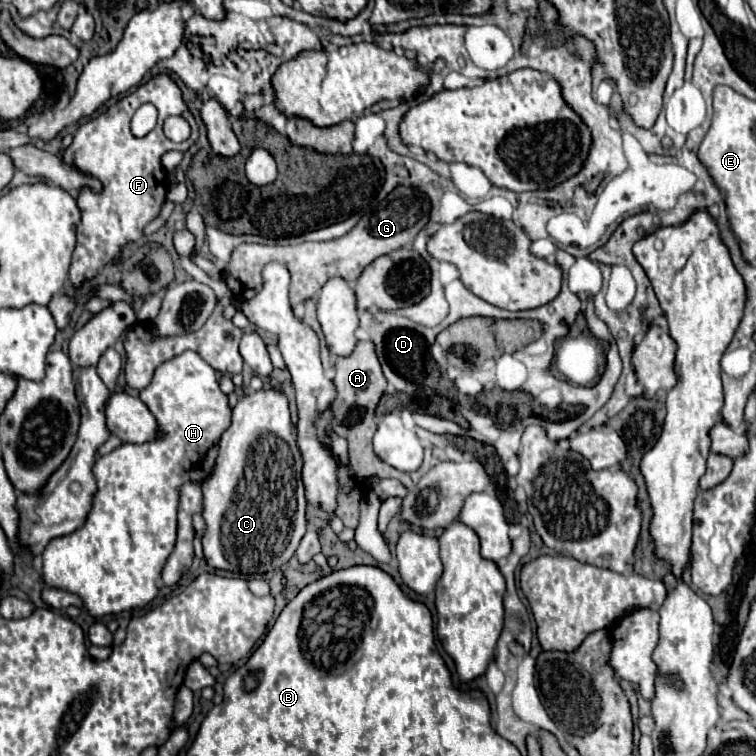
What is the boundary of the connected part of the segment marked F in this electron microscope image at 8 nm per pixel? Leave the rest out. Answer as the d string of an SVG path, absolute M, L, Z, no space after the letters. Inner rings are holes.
M165 74L151 78L147 84L139 86L101 116L79 126L73 144L63 152L63 162L77 166L77 170L85 176L99 178L103 190L93 192L87 186L79 190L77 206L81 212L81 222L77 226L77 248L69 268L71 286L81 288L87 280L95 278L109 260L117 256L123 244L141 238L143 228L159 214L167 196L167 172L161 166L161 156L169 150L185 152L197 140L197 136L199 128L183 102L179 86ZM143 102L151 102L159 110L159 120L151 134L145 138L135 138L129 130L129 122ZM173 114L183 116L191 126L191 138L179 144L171 142L163 134L163 122Z

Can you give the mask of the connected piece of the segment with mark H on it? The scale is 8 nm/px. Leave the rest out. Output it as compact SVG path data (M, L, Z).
M185 352L161 364L153 376L153 382L141 392L141 400L155 414L159 426L163 426L163 440L147 444L121 444L111 454L101 456L93 466L99 490L93 498L93 508L87 522L83 528L75 530L75 534L53 538L41 556L43 582L49 588L77 594L87 612L95 618L145 606L157 596L157 578L175 546L179 486L189 480L201 482L211 474L219 438L231 424L231 408L227 404L227 396L217 384L217 372L195 352Z

